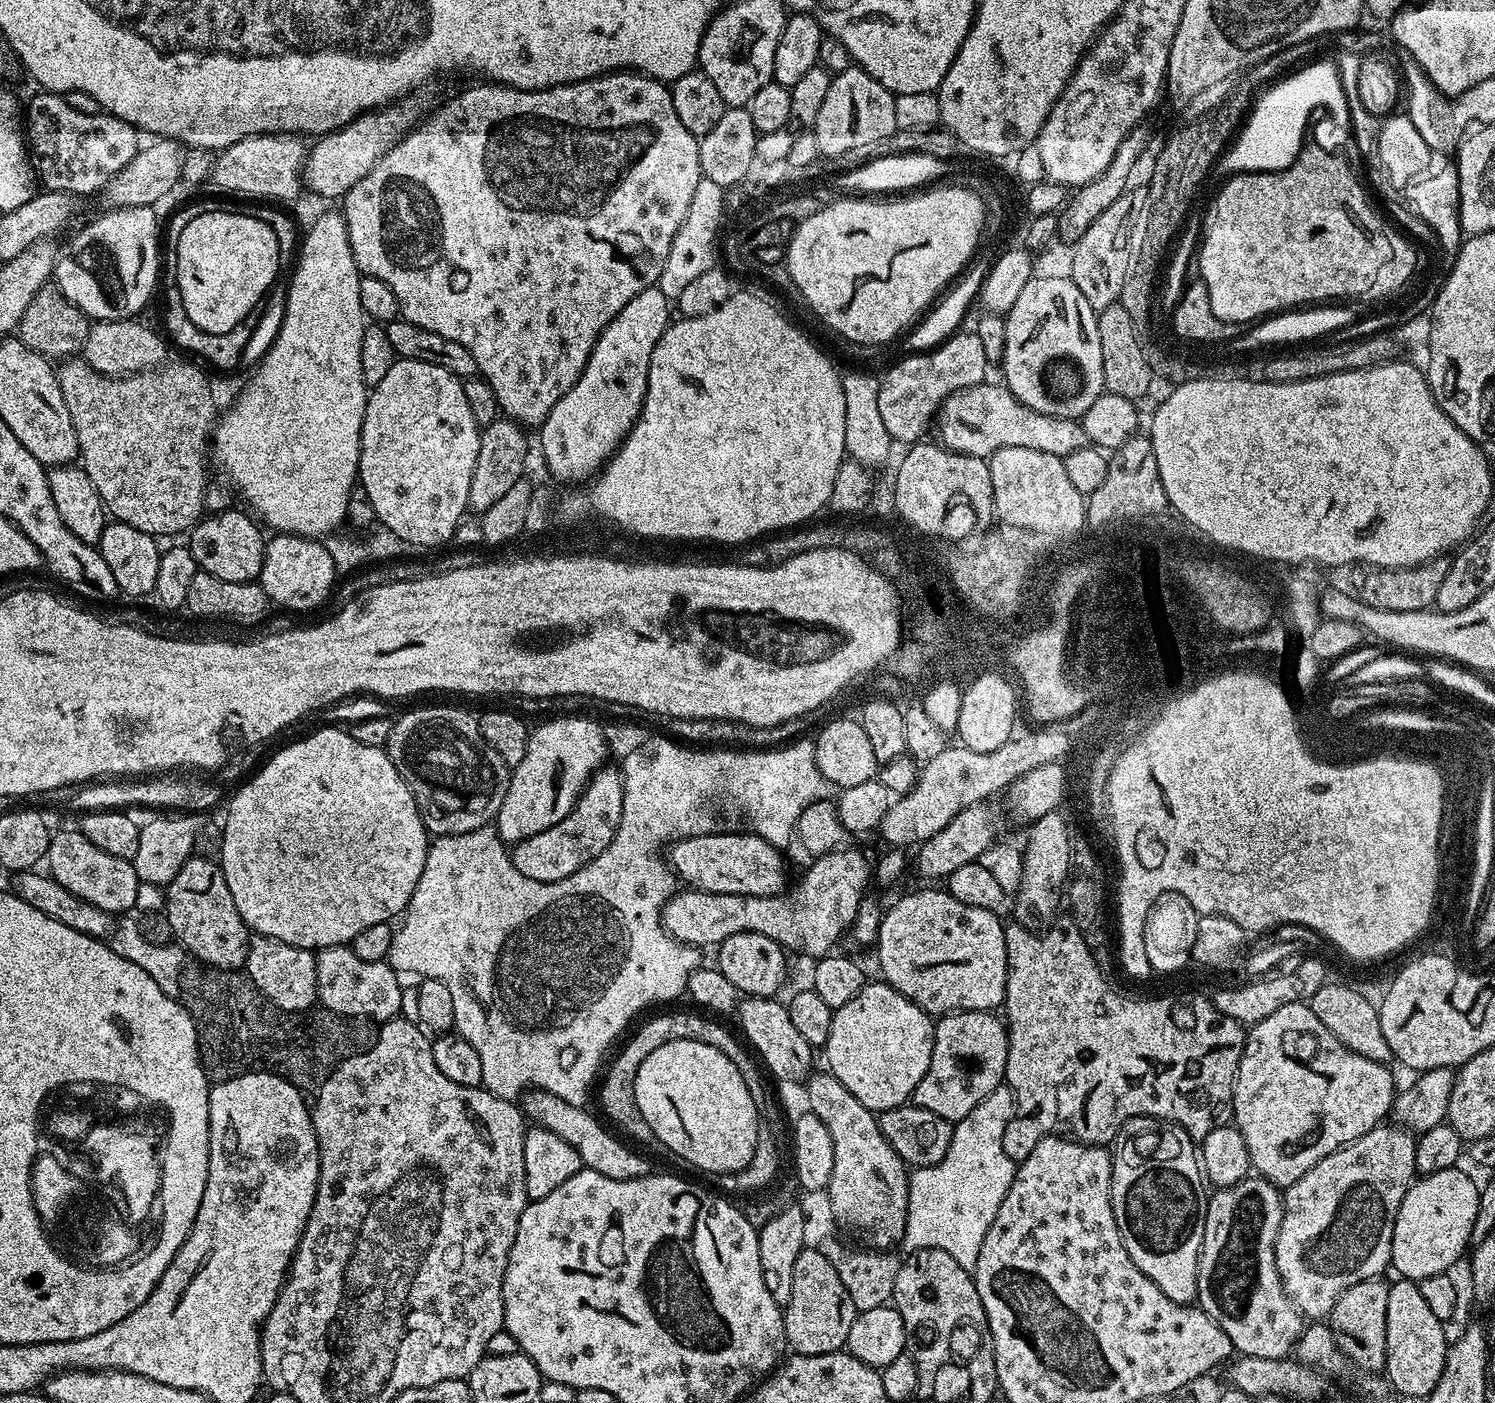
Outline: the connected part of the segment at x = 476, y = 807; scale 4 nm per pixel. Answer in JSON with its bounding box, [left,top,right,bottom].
[386,708,510,837]

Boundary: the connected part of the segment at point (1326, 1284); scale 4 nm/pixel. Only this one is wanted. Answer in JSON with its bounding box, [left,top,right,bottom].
[1276,1126,1418,1322]

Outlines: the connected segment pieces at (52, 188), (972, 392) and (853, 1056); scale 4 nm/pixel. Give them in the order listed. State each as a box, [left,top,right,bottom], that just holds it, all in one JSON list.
[[26,92,140,196],[938,382,1088,458],[826,982,933,1114]]

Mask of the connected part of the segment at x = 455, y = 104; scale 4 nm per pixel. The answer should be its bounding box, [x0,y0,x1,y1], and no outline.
[342,70,701,428]

